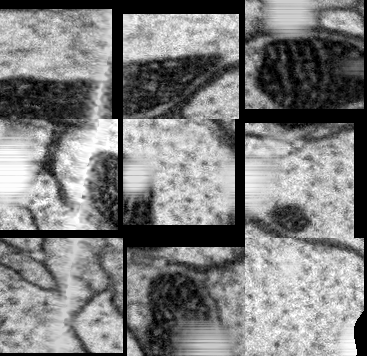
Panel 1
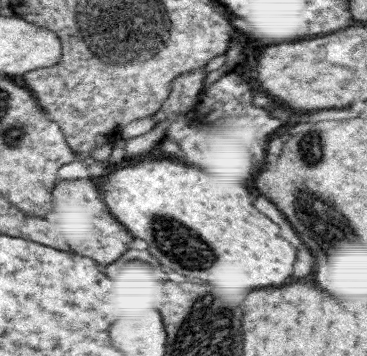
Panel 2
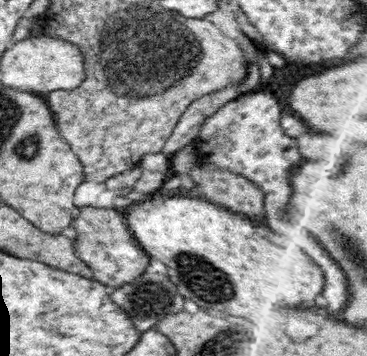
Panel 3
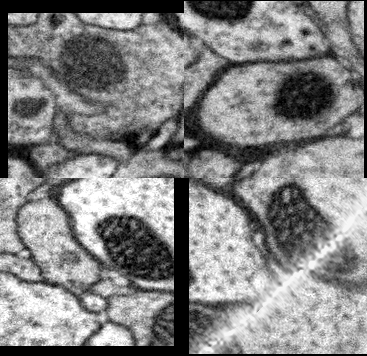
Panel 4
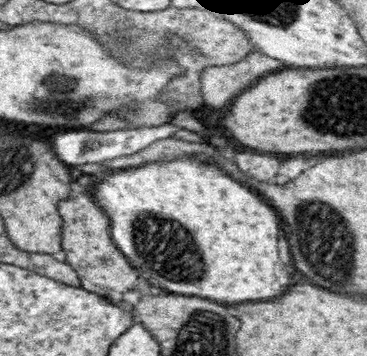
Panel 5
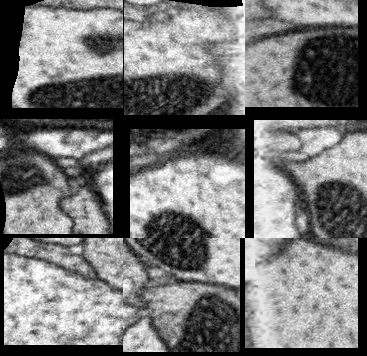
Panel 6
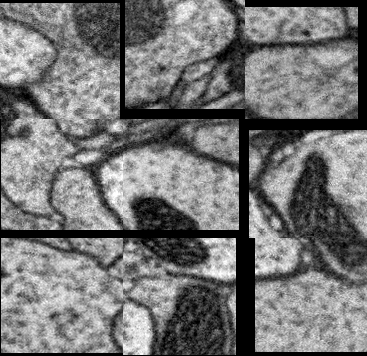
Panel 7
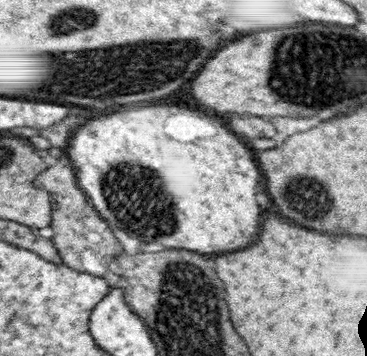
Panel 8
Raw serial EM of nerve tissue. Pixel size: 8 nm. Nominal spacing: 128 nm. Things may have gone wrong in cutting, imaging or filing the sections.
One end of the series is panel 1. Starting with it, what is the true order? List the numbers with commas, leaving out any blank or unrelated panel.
1, 8, 6, 5, 4, 7, 2, 3

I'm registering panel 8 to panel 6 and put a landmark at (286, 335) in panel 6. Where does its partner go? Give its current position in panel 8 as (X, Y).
(270, 329)

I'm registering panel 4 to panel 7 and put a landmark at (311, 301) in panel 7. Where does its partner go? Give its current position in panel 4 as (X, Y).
(298, 316)

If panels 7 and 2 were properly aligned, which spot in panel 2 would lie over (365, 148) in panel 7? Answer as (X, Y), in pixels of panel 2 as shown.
(361, 137)

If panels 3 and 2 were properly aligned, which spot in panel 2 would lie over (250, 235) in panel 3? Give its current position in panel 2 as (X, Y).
(232, 205)

